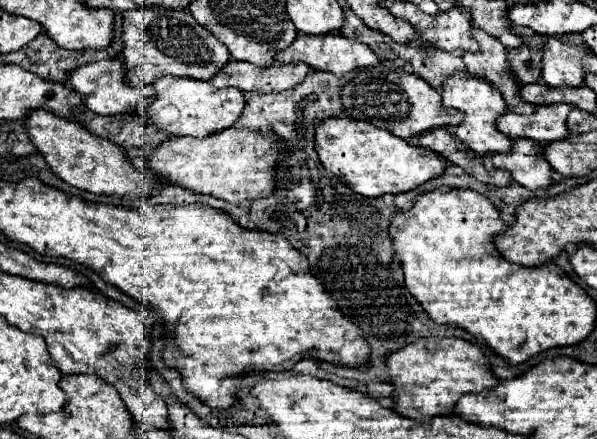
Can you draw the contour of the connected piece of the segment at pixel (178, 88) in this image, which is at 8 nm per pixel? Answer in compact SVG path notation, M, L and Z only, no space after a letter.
M160 77L160 81L154 83L154 89L158 97L152 99L146 113L160 129L168 129L168 133L176 137L190 135L204 139L220 133L238 121L246 105L246 97L238 89L216 89L210 81L192 81L188 77Z

